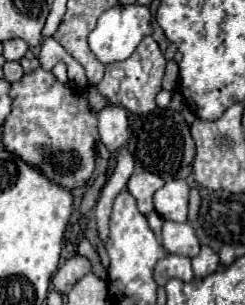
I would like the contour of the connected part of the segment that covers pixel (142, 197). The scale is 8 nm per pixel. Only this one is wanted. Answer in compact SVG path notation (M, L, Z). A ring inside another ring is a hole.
M140 172L140 174L132 174L132 178L128 180L128 192L136 198L138 210L142 214L150 214L154 210L152 206L152 194L164 186L164 180L156 174L150 172Z

